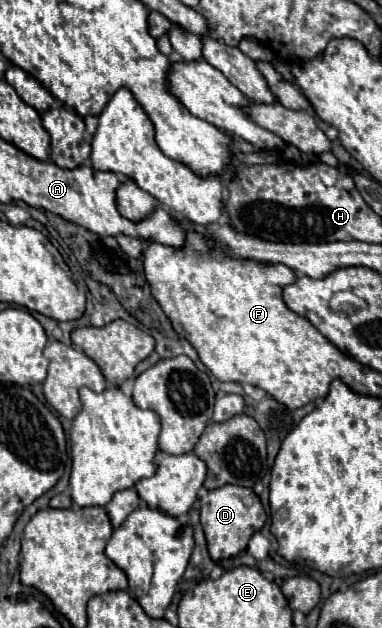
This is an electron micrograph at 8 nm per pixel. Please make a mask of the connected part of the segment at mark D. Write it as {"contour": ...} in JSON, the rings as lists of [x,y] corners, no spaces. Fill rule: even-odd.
{"contour":[[[225,485],[213,491],[207,491],[201,499],[201,525],[205,531],[207,539],[207,549],[213,561],[229,559],[245,551],[249,539],[253,533],[257,533],[265,525],[265,509],[259,501],[259,497],[247,489],[247,487],[237,487],[237,485]],[[245,501],[245,503],[243,503]]]}

